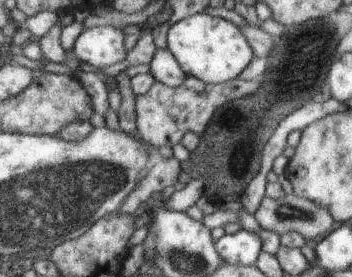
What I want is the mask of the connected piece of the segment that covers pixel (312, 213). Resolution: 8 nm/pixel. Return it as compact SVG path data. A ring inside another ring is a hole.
M284 194L277 200L265 195L254 216L262 228L279 236L295 231L305 237L317 238L334 229L333 217L326 208L295 194Z

